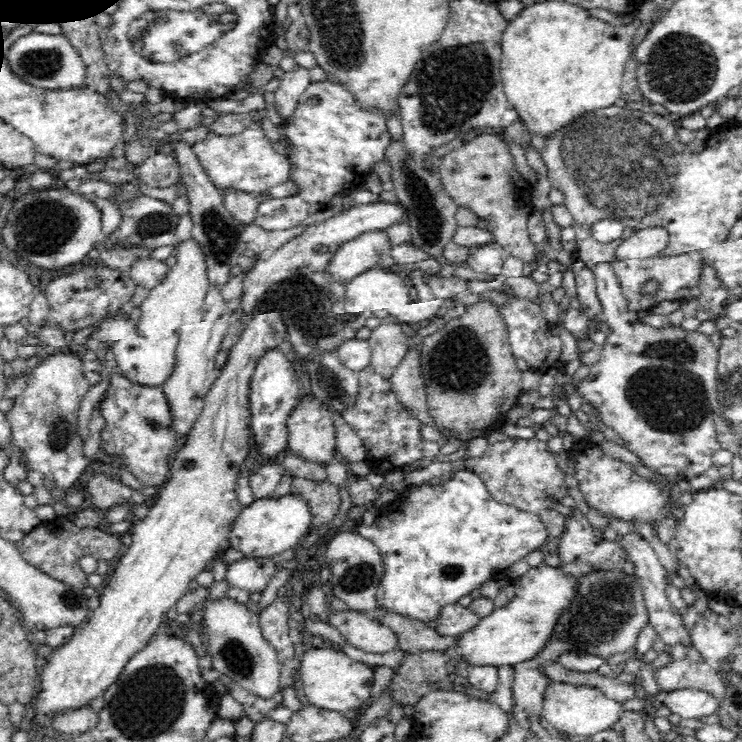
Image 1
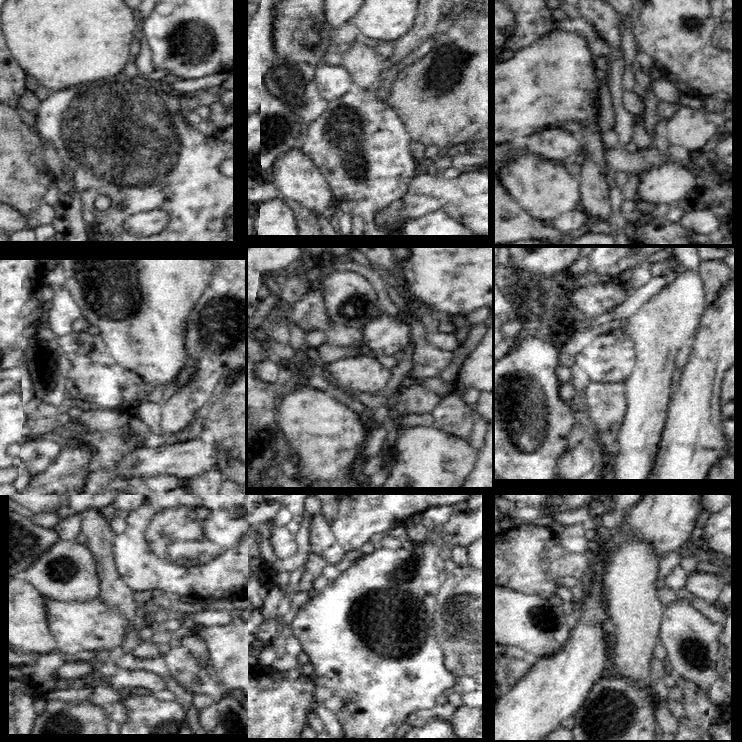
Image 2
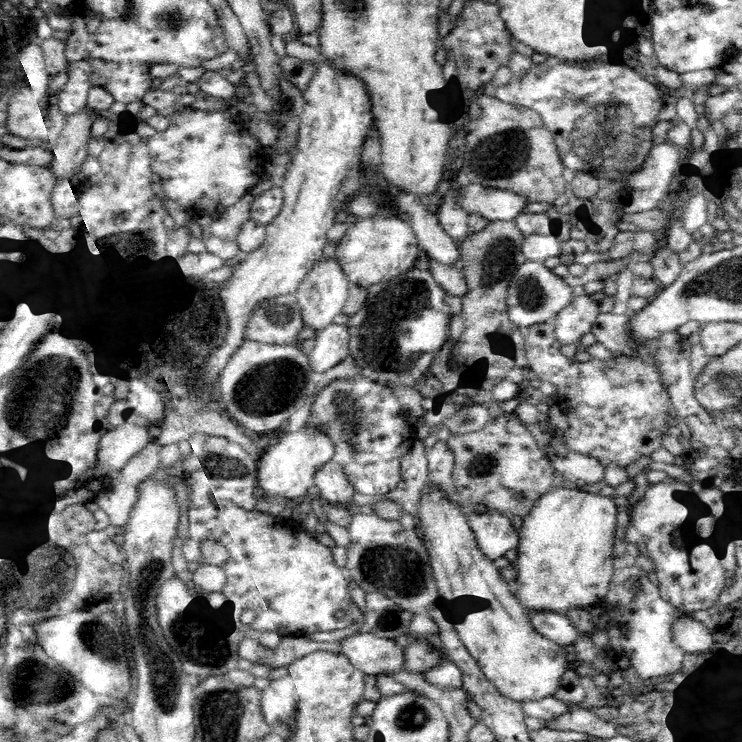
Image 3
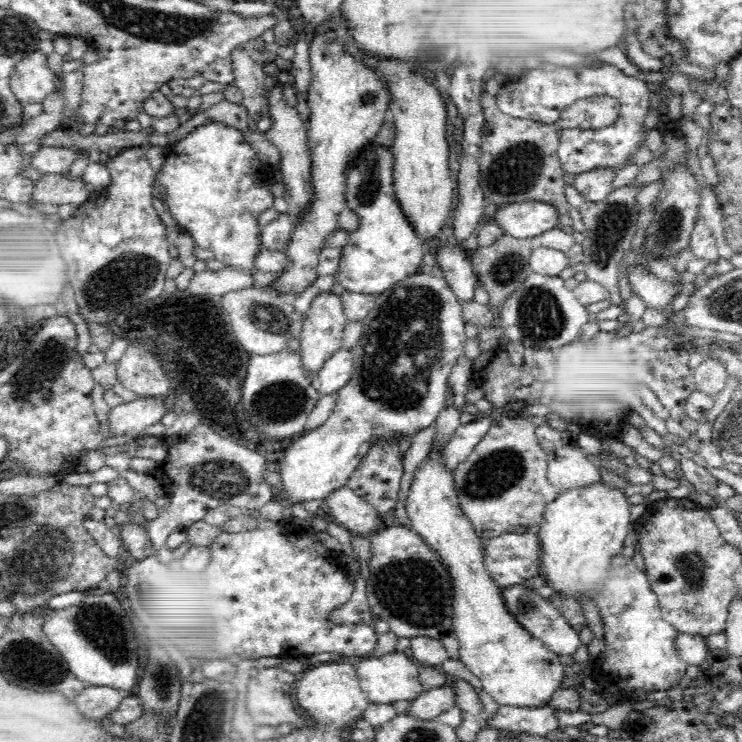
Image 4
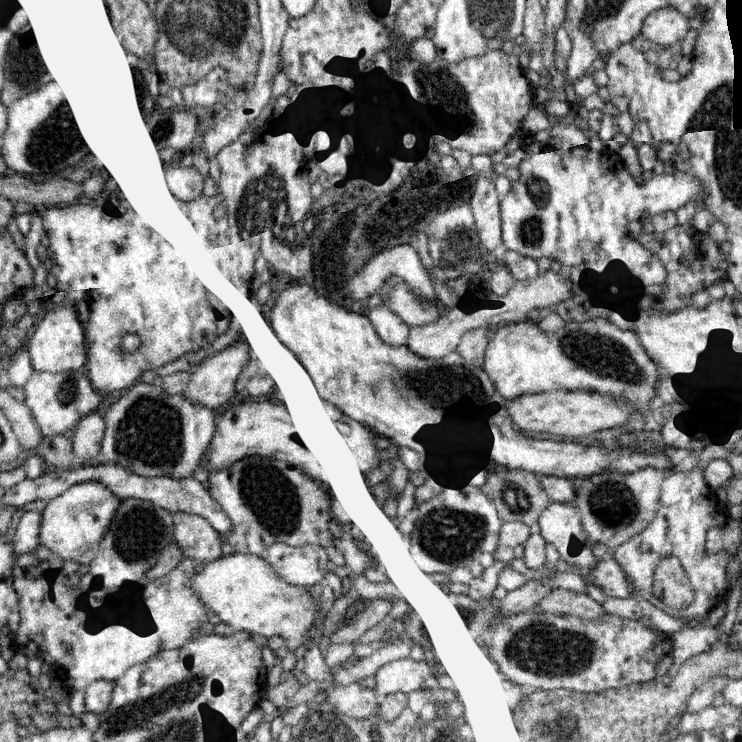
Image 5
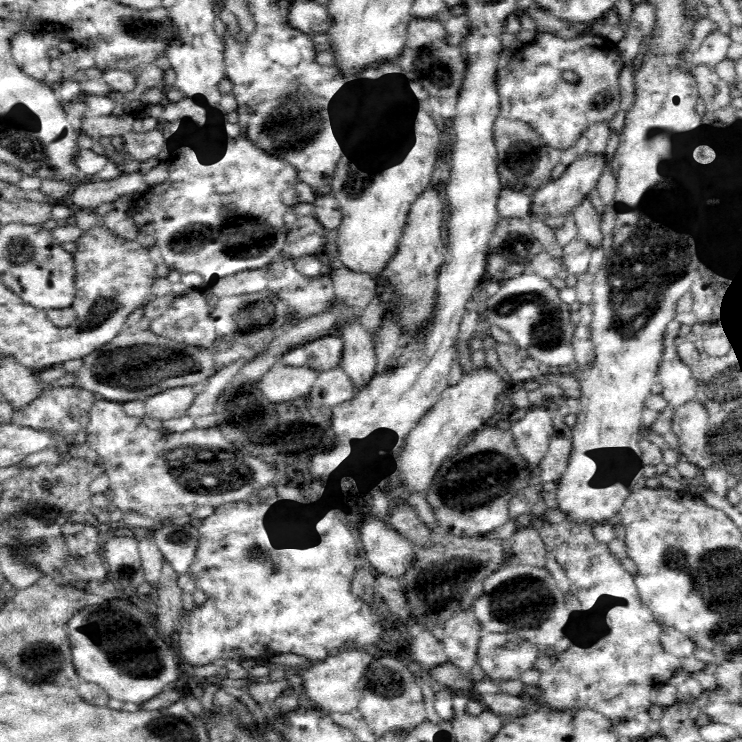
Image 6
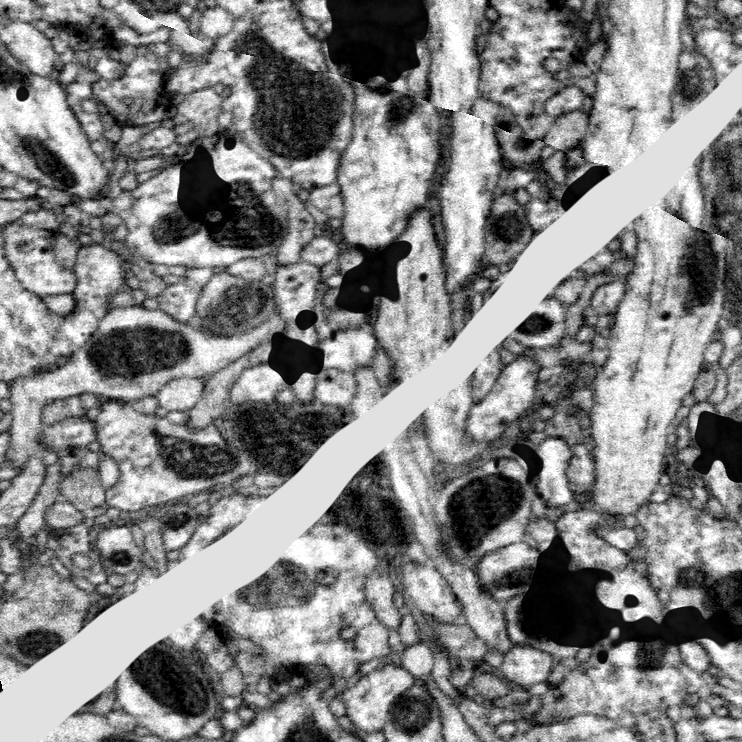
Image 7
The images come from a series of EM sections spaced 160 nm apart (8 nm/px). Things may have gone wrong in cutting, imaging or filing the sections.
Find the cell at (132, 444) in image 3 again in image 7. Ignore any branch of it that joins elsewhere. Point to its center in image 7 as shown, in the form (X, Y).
(181, 394)

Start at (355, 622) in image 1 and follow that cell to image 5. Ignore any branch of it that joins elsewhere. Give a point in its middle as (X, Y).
(58, 401)

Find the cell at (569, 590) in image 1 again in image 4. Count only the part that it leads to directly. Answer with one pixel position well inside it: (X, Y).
(581, 531)

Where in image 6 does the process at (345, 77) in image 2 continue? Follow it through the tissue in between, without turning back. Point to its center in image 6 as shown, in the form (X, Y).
(335, 386)

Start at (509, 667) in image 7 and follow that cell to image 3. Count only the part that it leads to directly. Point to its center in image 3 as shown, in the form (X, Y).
(522, 665)

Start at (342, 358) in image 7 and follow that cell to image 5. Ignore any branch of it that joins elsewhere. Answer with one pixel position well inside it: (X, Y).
(402, 262)

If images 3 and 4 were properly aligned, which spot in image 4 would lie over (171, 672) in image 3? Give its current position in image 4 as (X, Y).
(164, 656)

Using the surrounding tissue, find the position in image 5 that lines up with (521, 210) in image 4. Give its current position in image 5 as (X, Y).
(565, 507)

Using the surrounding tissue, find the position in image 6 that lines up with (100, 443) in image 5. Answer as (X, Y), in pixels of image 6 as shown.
(431, 641)

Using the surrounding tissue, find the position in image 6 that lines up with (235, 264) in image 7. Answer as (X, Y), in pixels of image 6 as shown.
(239, 278)

